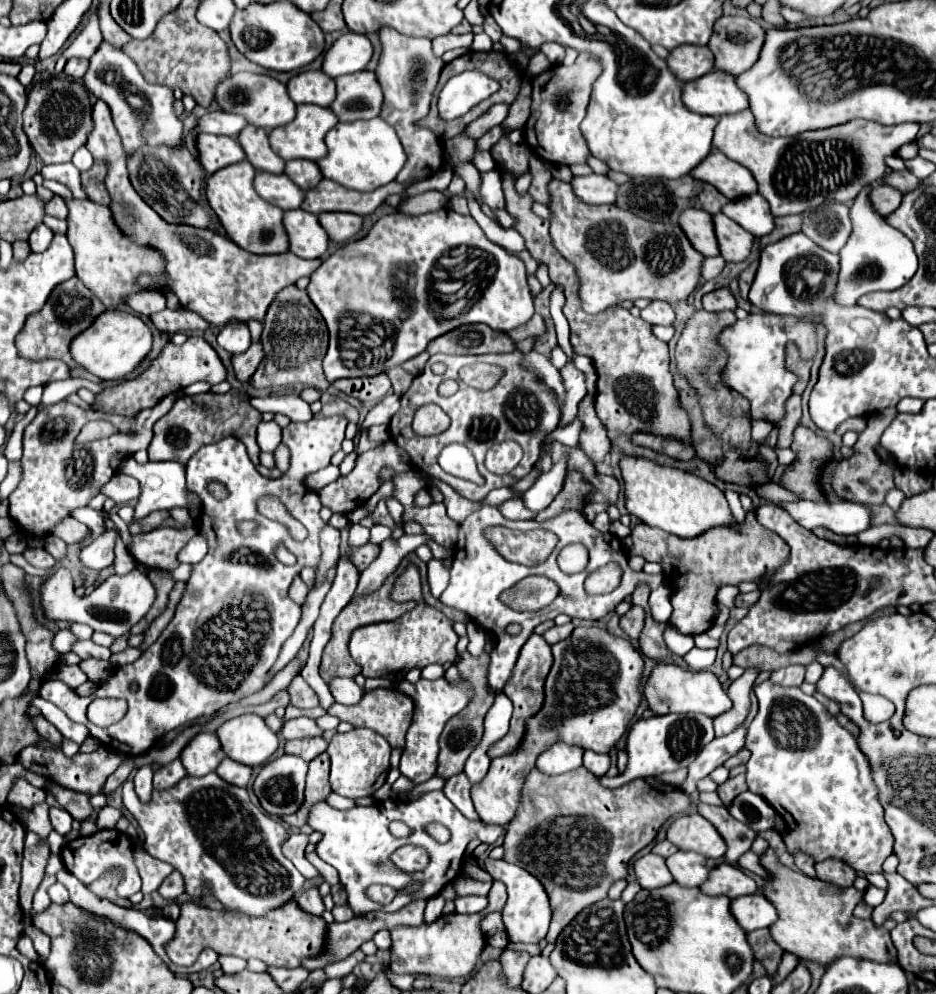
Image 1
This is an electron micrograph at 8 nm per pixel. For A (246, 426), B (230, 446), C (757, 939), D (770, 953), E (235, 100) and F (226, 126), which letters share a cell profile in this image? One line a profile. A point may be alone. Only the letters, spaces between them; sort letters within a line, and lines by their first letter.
A
B
C D
E
F

